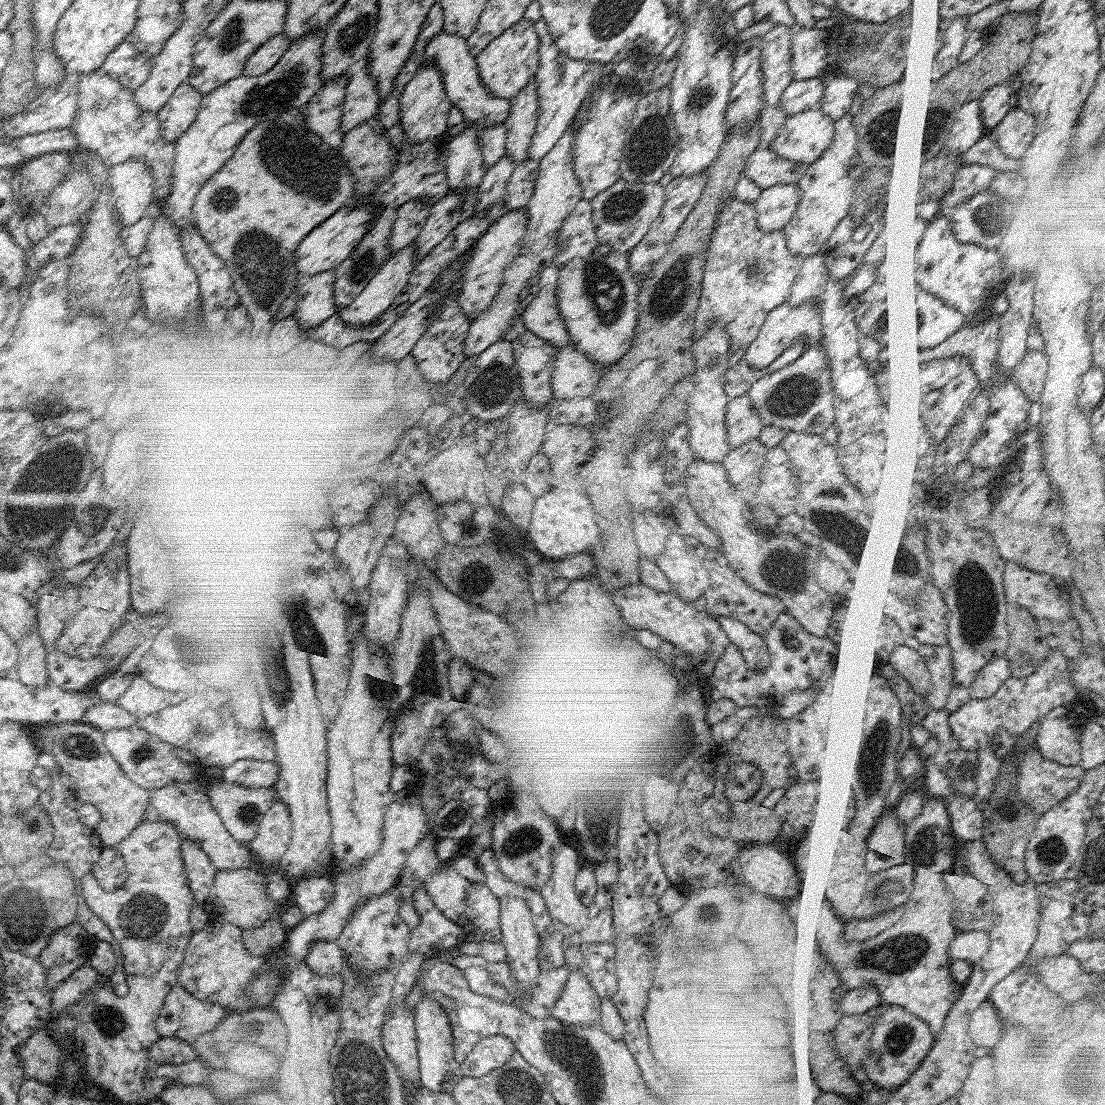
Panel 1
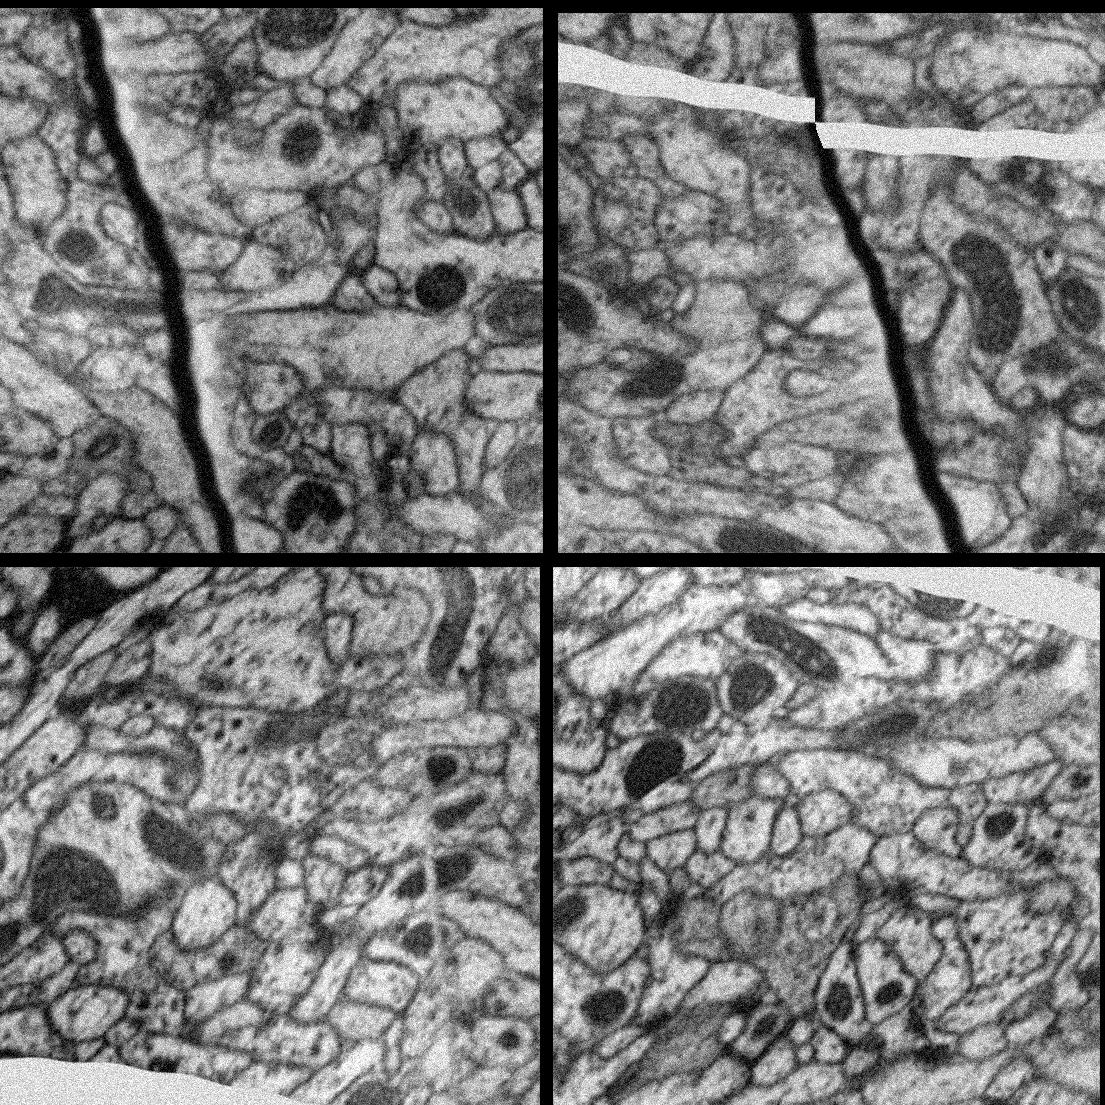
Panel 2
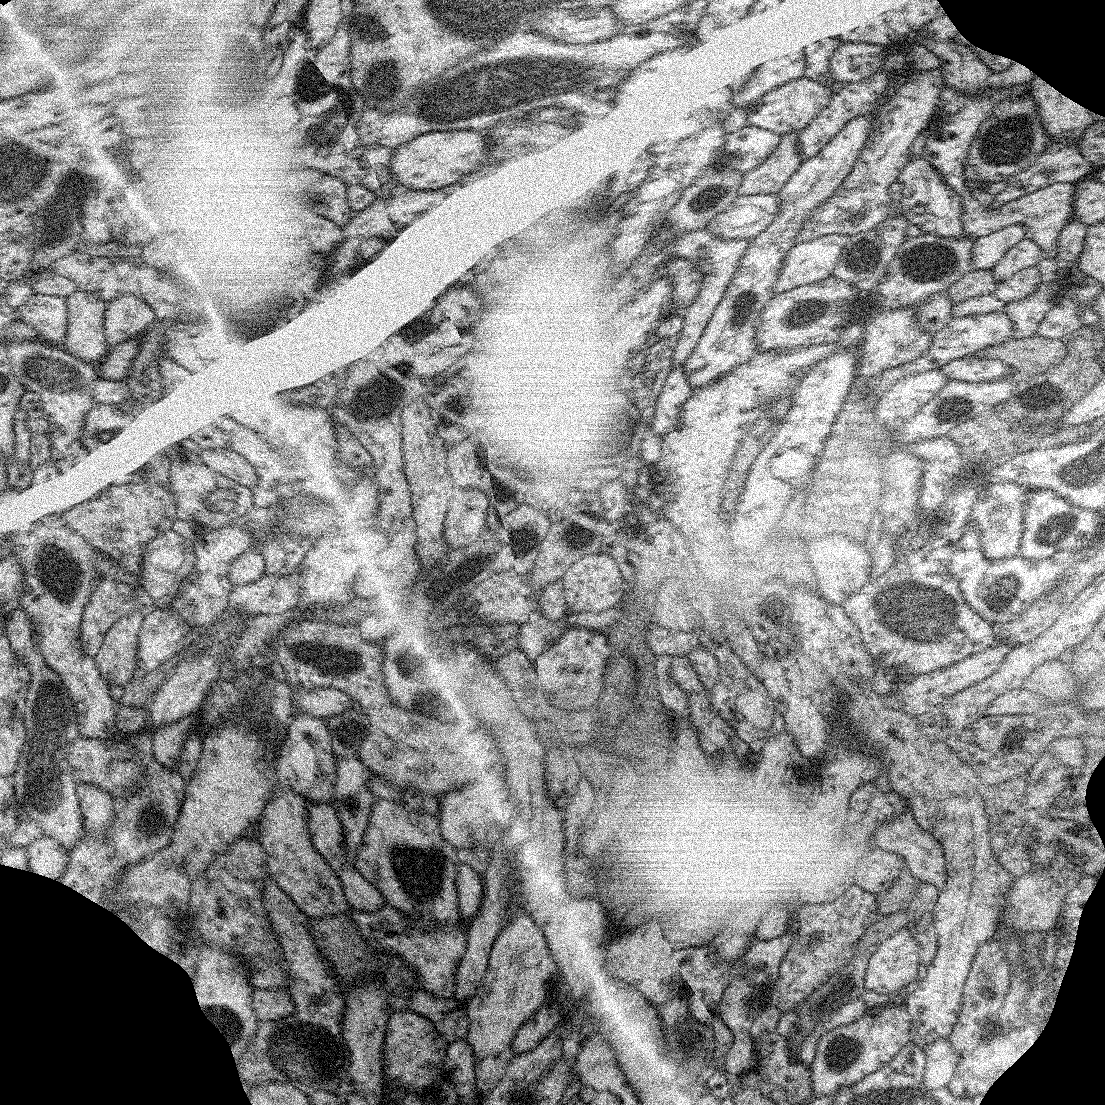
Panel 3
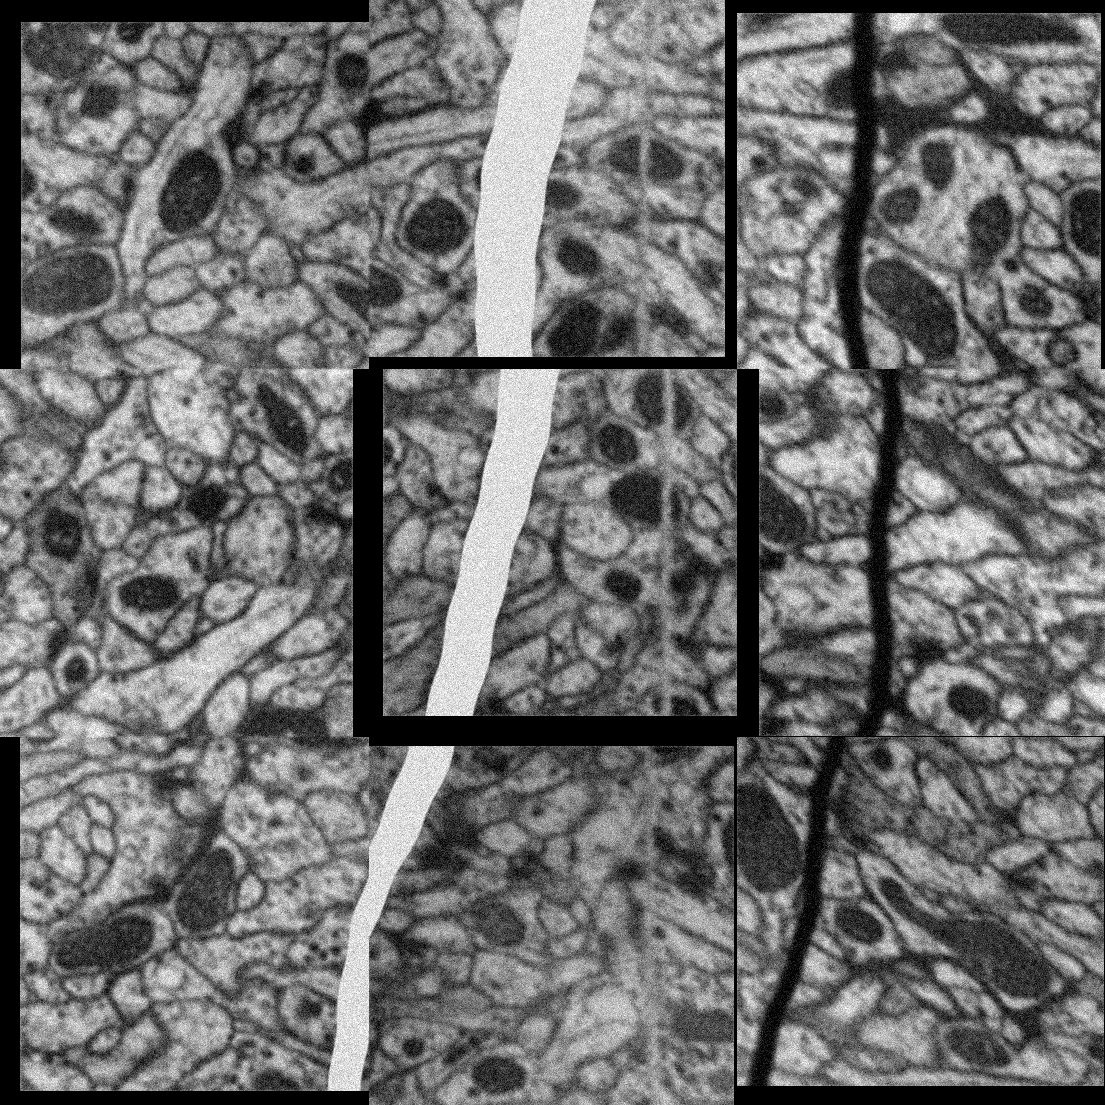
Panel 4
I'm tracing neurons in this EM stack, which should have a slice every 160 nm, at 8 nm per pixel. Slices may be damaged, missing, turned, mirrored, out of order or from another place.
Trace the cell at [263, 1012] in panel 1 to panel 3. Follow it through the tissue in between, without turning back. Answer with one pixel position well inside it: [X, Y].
[42, 785]

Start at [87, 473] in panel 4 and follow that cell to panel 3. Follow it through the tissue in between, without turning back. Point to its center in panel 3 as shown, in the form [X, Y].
[305, 1057]

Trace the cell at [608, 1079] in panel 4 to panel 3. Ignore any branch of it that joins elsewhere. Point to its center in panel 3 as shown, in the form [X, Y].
[1016, 861]

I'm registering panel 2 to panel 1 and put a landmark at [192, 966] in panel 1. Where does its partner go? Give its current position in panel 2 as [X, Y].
[364, 180]

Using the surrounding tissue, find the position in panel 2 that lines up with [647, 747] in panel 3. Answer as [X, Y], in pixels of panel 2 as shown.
[723, 135]

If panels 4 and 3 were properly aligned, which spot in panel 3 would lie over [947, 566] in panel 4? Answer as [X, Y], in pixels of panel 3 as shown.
[800, 253]

